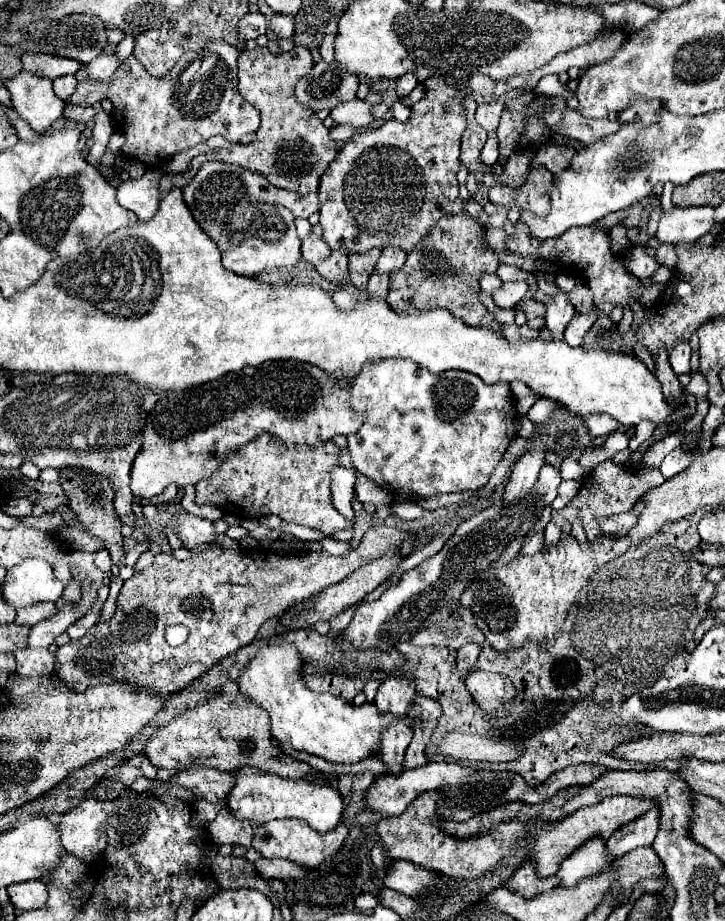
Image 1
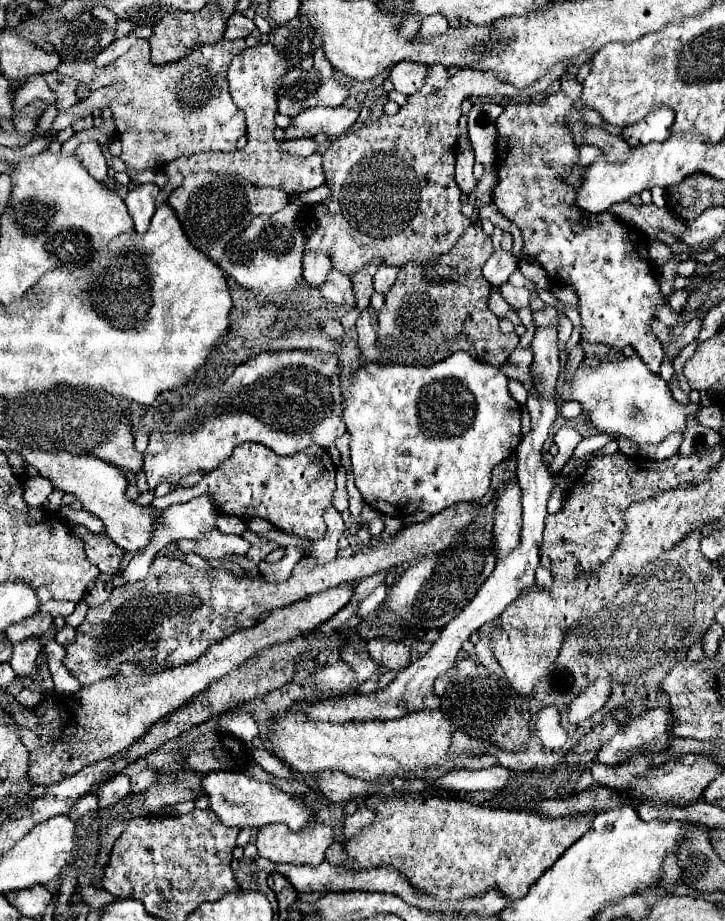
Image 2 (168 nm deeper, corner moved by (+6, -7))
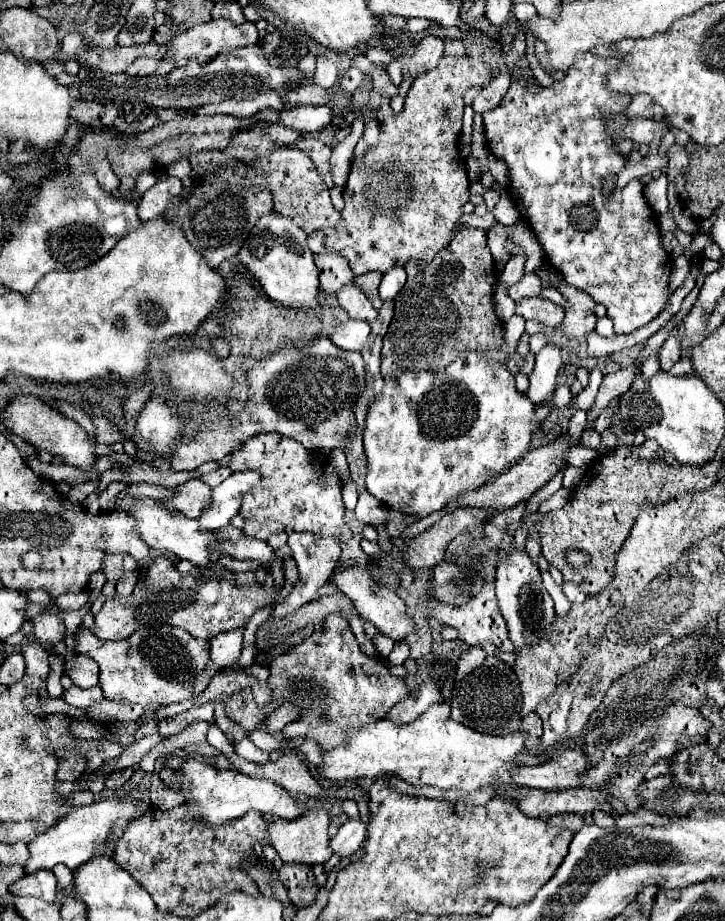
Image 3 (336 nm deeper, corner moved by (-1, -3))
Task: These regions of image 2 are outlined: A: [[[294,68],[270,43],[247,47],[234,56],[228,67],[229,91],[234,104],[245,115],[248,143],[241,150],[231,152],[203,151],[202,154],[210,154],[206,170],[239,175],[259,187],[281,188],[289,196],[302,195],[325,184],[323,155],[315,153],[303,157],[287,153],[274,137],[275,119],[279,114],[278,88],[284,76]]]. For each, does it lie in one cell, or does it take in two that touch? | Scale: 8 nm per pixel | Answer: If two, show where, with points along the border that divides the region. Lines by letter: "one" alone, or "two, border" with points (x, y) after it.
A: one

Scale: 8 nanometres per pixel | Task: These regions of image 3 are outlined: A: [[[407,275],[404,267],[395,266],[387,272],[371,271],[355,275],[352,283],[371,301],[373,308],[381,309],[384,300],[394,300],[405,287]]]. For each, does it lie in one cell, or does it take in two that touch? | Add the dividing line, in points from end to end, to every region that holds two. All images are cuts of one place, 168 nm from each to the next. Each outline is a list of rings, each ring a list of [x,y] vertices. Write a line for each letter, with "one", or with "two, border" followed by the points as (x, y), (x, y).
A: two, border (383, 273), (377, 286), (378, 295), (382, 301)

